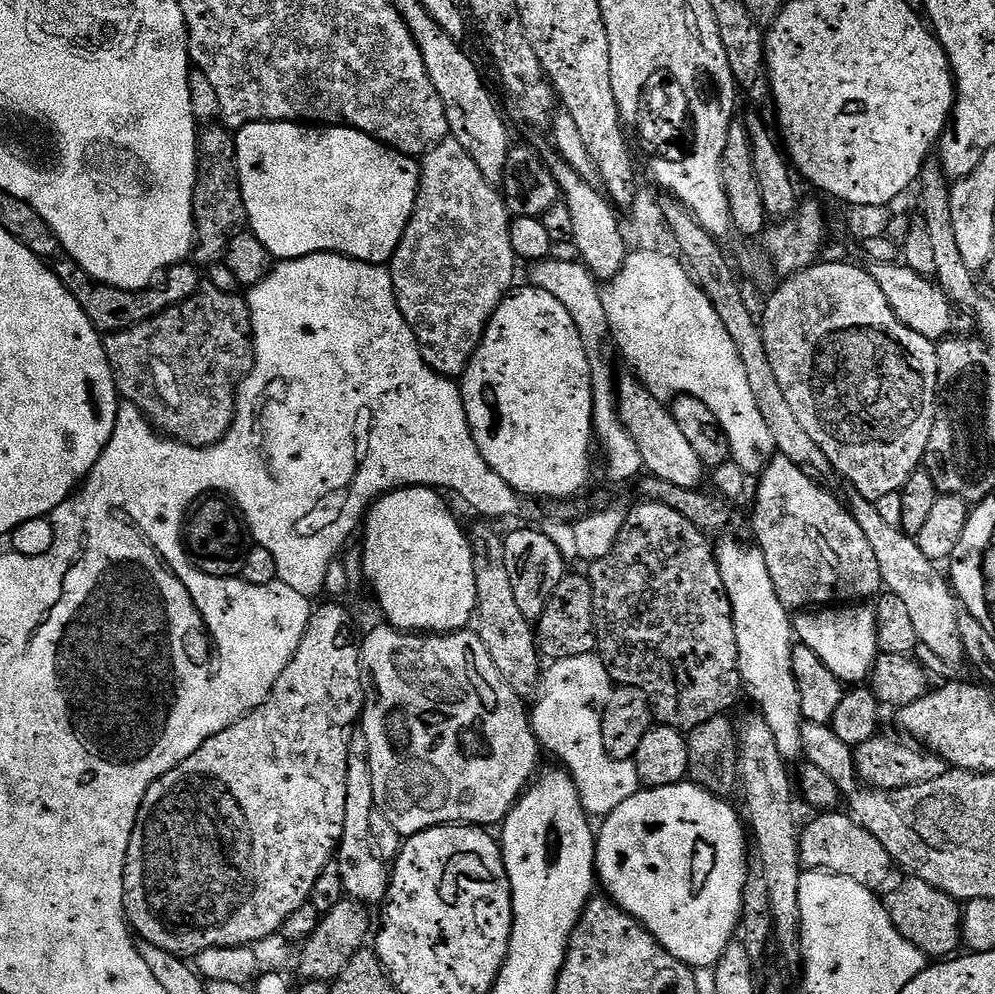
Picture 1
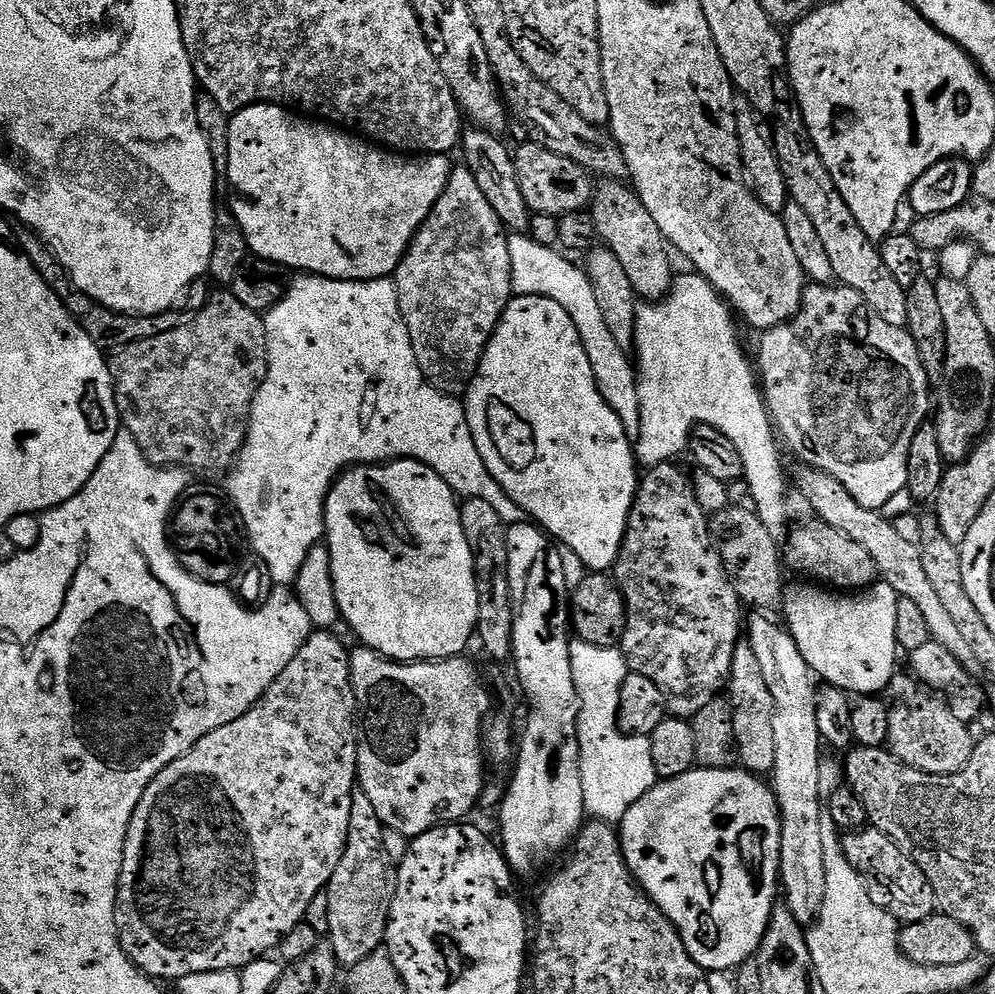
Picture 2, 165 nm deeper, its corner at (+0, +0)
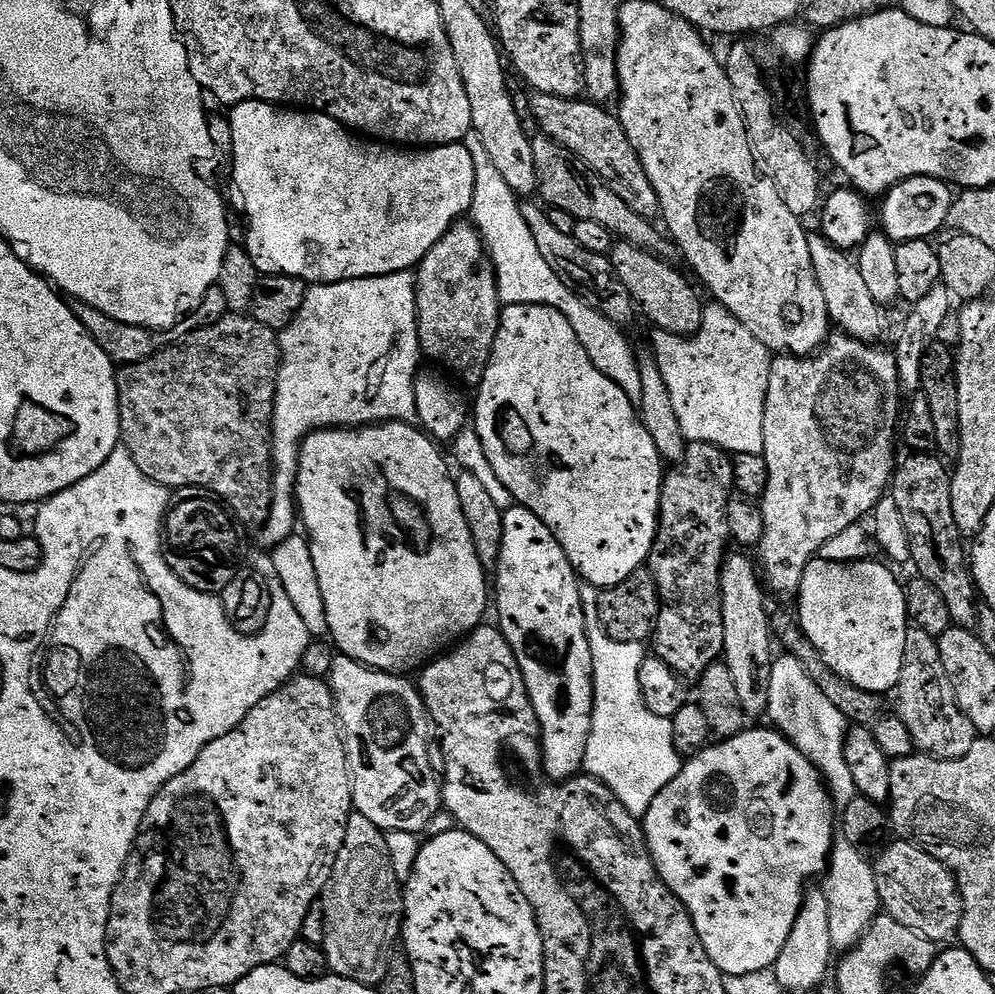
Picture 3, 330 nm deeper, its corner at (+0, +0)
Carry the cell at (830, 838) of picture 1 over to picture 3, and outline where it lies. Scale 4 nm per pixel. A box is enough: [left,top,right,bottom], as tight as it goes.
[875,839,962,942]

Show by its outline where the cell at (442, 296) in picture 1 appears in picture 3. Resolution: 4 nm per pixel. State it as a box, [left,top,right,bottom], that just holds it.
[414,222,502,390]

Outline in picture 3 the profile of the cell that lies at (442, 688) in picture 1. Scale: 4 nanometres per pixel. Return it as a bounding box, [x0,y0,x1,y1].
[330,654,442,834]

